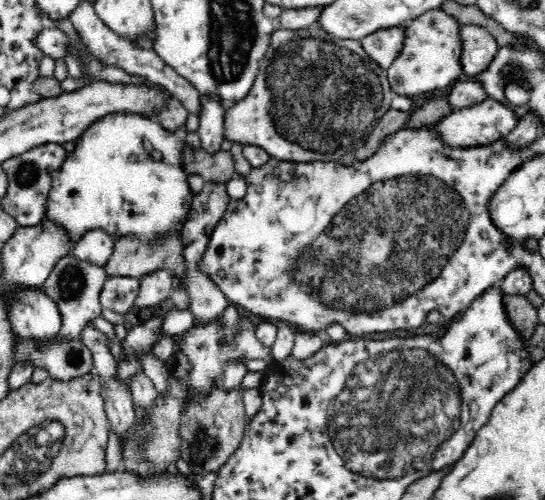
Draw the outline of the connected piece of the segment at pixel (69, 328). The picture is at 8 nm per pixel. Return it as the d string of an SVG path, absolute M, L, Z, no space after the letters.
M72 254L58 259L58 263L42 287L44 293L56 302L58 310L62 314L62 327L53 341L68 343L68 341L78 340L84 327L101 315L103 308L99 298L103 283L107 278L104 267L79 260Z

